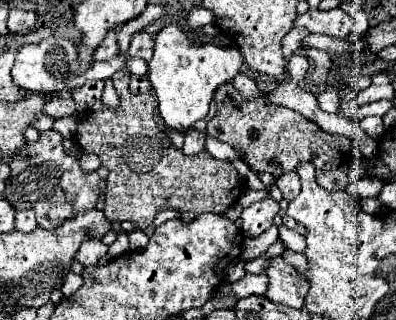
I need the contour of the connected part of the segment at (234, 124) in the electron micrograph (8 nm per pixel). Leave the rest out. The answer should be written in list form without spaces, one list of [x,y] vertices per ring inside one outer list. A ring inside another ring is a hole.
[[[225,83],[221,87],[217,87],[215,91],[215,101],[217,101],[217,115],[213,119],[207,121],[207,135],[219,141],[229,143],[231,147],[235,147],[237,155],[241,161],[245,161],[253,171],[267,171],[273,177],[283,175],[285,171],[293,171],[297,169],[299,163],[309,161],[315,165],[317,169],[317,183],[321,187],[325,187],[327,191],[341,191],[348,185],[347,170],[351,164],[358,164],[363,156],[361,152],[357,153],[351,145],[351,141],[345,135],[333,135],[323,131],[321,127],[317,127],[317,123],[309,121],[307,117],[303,117],[301,113],[289,109],[289,107],[281,107],[281,105],[265,105],[263,95],[257,101],[245,101],[237,89],[233,87],[233,83]],[[347,153],[351,153],[354,158],[352,162],[347,162]]]

